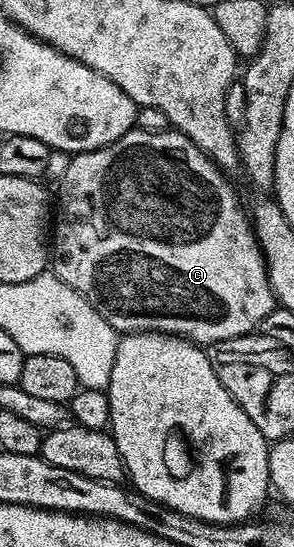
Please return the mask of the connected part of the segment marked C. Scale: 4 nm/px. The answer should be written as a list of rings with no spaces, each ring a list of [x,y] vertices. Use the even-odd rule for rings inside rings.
[[[133,129],[133,130],[130,130],[130,131],[128,131],[128,132],[126,132],[126,133],[125,133],[125,135],[123,135],[123,136],[122,136],[122,137],[118,137],[118,141],[114,141],[114,142],[113,142],[113,143],[111,143],[111,144],[110,144],[110,145],[106,145],[106,146],[105,146],[105,147],[99,147],[99,148],[98,148],[98,149],[94,149],[94,150],[93,150],[93,151],[81,151],[81,152],[79,152],[79,153],[76,153],[76,154],[73,154],[73,155],[72,155],[72,156],[71,156],[71,158],[69,158],[69,160],[68,160],[68,168],[67,168],[67,169],[66,169],[66,173],[65,173],[65,174],[64,174],[64,175],[63,175],[63,177],[62,177],[62,178],[61,178],[61,179],[59,179],[59,181],[58,181],[58,187],[60,187],[60,207],[59,207],[59,203],[58,203],[58,210],[57,210],[57,211],[56,211],[56,212],[55,212],[55,215],[54,215],[54,226],[53,226],[53,227],[52,227],[52,228],[51,228],[51,231],[50,231],[50,271],[51,271],[51,274],[53,274],[53,275],[56,275],[56,276],[57,276],[57,277],[58,277],[58,278],[59,278],[59,279],[60,279],[60,280],[61,280],[61,281],[62,281],[62,282],[64,282],[64,283],[65,283],[65,284],[66,284],[66,285],[70,285],[70,289],[74,289],[74,290],[75,290],[75,291],[76,291],[76,292],[77,292],[77,293],[78,293],[78,294],[80,294],[80,295],[81,295],[81,296],[82,296],[82,297],[86,297],[86,301],[90,301],[90,305],[94,305],[94,309],[98,309],[98,313],[102,313],[102,317],[106,317],[106,321],[107,321],[107,322],[108,322],[108,324],[109,324],[109,325],[110,325],[110,326],[112,326],[112,327],[113,327],[113,328],[114,328],[114,330],[115,330],[115,331],[117,331],[117,332],[118,332],[118,333],[131,333],[131,332],[133,332],[133,331],[157,331],[157,332],[158,332],[158,333],[162,333],[162,334],[163,334],[163,335],[178,335],[178,336],[180,336],[180,338],[182,338],[182,339],[189,339],[189,340],[190,340],[190,342],[191,342],[191,343],[195,343],[195,344],[197,344],[197,345],[211,345],[211,344],[214,344],[214,343],[221,343],[221,342],[222,342],[222,341],[226,341],[226,340],[227,340],[227,339],[233,339],[233,338],[234,338],[234,337],[238,337],[238,336],[239,336],[239,335],[251,335],[251,334],[253,334],[253,332],[255,332],[255,331],[256,331],[256,330],[257,330],[257,328],[259,328],[259,325],[260,325],[260,322],[261,322],[261,321],[262,321],[262,320],[263,320],[263,319],[265,319],[265,317],[266,317],[266,316],[267,316],[267,315],[268,315],[268,314],[269,314],[269,313],[270,313],[270,312],[272,312],[272,311],[275,311],[275,310],[276,310],[276,308],[277,308],[277,306],[278,306],[278,304],[277,304],[277,301],[276,301],[276,295],[275,295],[275,294],[274,294],[274,292],[272,292],[272,286],[271,286],[271,285],[270,285],[270,281],[269,281],[269,280],[268,280],[268,267],[267,267],[267,265],[266,265],[266,264],[264,264],[264,252],[263,252],[263,251],[261,251],[261,250],[260,250],[260,242],[258,242],[258,240],[256,240],[256,232],[255,232],[255,231],[253,231],[253,230],[252,230],[252,224],[251,224],[251,222],[250,222],[250,215],[249,215],[249,212],[248,212],[248,211],[247,211],[247,210],[246,210],[246,207],[243,207],[243,205],[242,205],[242,204],[240,204],[240,199],[239,199],[239,197],[238,197],[238,196],[236,196],[236,191],[235,191],[235,189],[234,189],[234,188],[232,188],[232,183],[231,183],[231,181],[230,181],[230,180],[228,180],[228,179],[231,179],[231,178],[229,178],[229,176],[228,176],[228,175],[227,175],[227,174],[225,174],[225,172],[223,172],[223,171],[221,171],[221,170],[220,170],[220,168],[219,168],[219,167],[217,167],[217,166],[216,166],[216,162],[215,162],[215,161],[214,161],[214,160],[212,160],[212,159],[211,159],[211,158],[210,158],[210,156],[208,156],[208,155],[207,155],[207,154],[206,154],[206,153],[202,153],[202,149],[198,149],[198,145],[194,145],[194,141],[190,141],[190,137],[186,137],[186,136],[185,136],[185,135],[184,135],[184,134],[182,134],[182,133],[181,133],[181,131],[177,131],[177,130],[175,130],[175,129],[169,129],[169,130],[166,130],[166,131],[141,131],[141,130],[139,130],[139,129]]]

